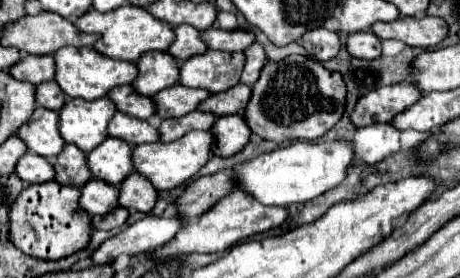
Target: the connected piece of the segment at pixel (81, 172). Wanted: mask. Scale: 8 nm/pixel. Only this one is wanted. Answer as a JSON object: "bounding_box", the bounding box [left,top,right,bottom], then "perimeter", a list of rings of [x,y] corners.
{"bounding_box":[53,145,91,189],"perimeter":[[[73,145],[63,147],[59,157],[55,157],[53,167],[55,167],[55,181],[67,187],[81,189],[91,179],[91,171],[87,169],[85,163],[85,153]]]}

